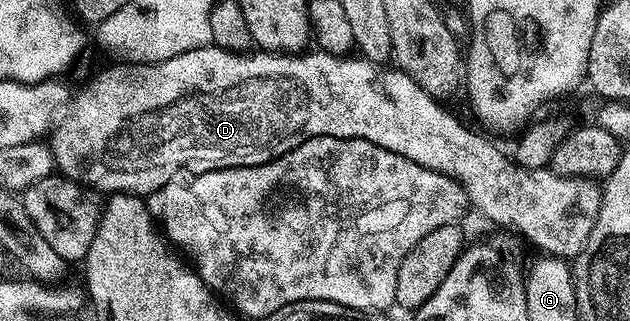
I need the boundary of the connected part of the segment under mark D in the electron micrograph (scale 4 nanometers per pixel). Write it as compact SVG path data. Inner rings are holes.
M215 46L207 48L195 48L186 50L174 58L166 58L157 64L130 64L121 63L120 68L108 68L100 72L80 93L71 97L70 103L63 109L62 115L55 121L51 129L52 140L50 149L55 167L59 175L75 180L77 184L88 190L95 190L103 194L135 194L141 198L147 197L148 193L158 190L169 180L177 179L181 174L199 174L202 172L213 172L219 168L237 168L238 166L254 166L264 164L267 160L278 158L286 154L291 148L296 148L303 140L309 140L315 136L333 136L339 140L365 140L374 142L391 152L402 154L402 158L410 158L410 162L418 162L418 166L426 166L426 170L434 170L443 176L449 176L456 180L464 188L468 196L468 203L474 209L477 208L488 220L501 224L504 228L517 228L530 243L536 248L541 248L541 253L561 258L574 258L582 250L586 238L590 236L590 230L598 218L600 209L601 185L590 178L578 176L559 176L552 171L551 167L528 168L525 163L517 163L506 151L503 152L492 140L483 136L483 131L475 132L467 128L452 112L444 109L441 101L435 100L414 78L410 78L405 72L401 72L395 66L381 66L365 60L355 58L351 55L331 56L319 50L308 50L303 54L277 54L263 50L252 50L247 54L238 52L227 52Z

